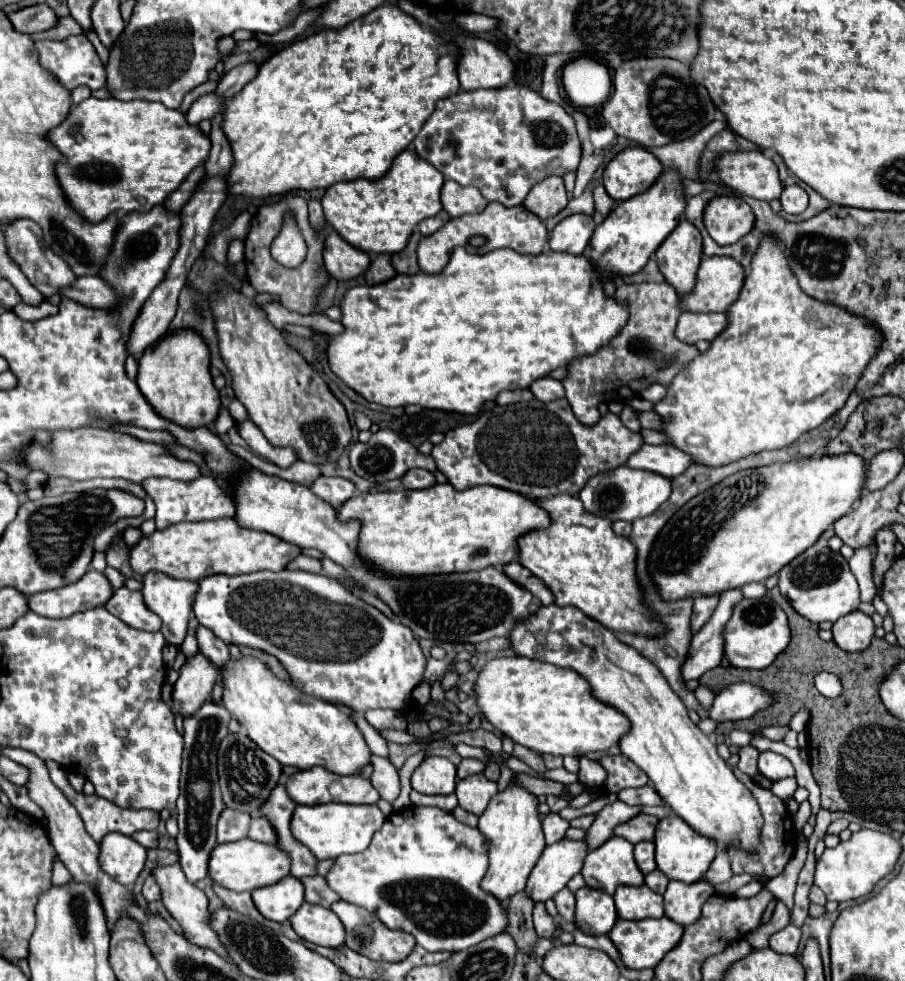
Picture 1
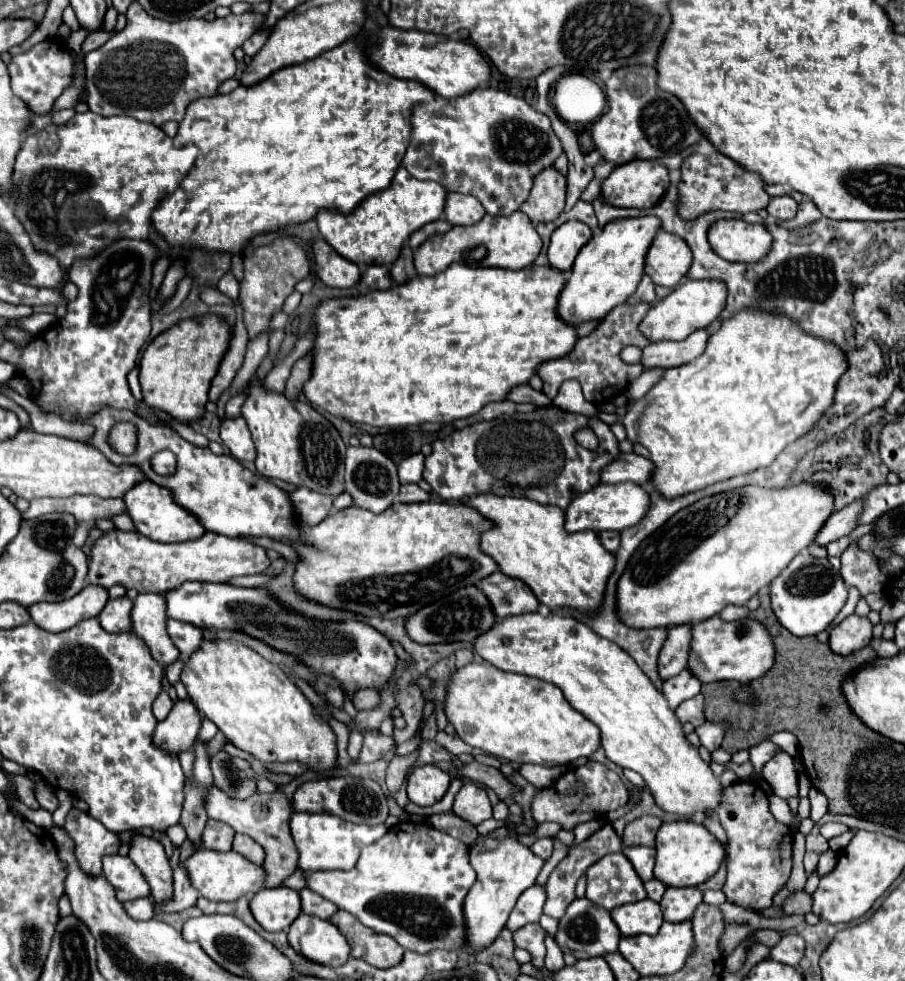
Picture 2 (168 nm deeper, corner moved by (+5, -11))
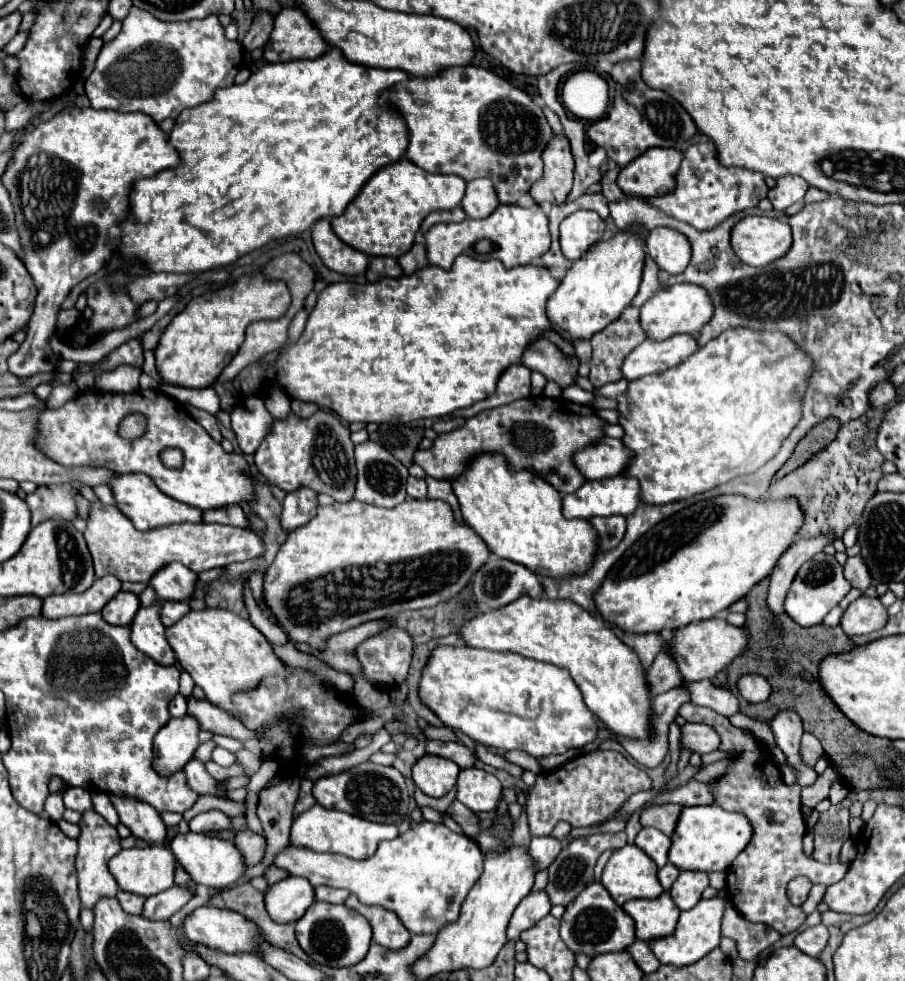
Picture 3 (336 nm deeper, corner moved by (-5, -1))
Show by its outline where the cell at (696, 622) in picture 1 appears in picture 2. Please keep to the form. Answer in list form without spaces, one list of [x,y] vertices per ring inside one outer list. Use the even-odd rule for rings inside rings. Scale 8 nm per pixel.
[[[691,625],[669,627],[667,641],[659,655],[659,675],[663,679],[677,675],[687,667],[687,657],[691,649]]]

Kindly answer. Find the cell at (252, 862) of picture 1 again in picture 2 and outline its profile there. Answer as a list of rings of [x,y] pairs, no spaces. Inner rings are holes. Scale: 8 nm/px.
[[[197,851],[187,861],[185,867],[189,871],[189,879],[193,887],[209,901],[237,901],[243,895],[253,895],[265,887],[265,869],[261,865],[255,865],[247,861],[237,851],[227,853],[215,853],[215,851]]]

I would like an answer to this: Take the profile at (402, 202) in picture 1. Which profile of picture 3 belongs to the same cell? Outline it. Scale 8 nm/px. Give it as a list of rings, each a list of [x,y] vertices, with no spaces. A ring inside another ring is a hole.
[[[399,159],[377,171],[353,203],[347,205],[343,215],[331,219],[331,225],[341,241],[357,247],[357,251],[363,251],[365,255],[401,257],[411,249],[421,221],[431,211],[457,207],[465,195],[465,187],[465,179],[457,175],[433,175],[421,171],[409,159]]]

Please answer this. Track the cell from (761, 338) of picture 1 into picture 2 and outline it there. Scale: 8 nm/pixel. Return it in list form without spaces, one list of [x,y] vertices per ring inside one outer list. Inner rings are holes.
[[[741,309],[733,317],[721,321],[721,327],[709,337],[703,355],[699,355],[691,363],[685,363],[683,367],[667,369],[663,379],[643,399],[633,401],[629,405],[625,419],[623,419],[623,425],[625,425],[625,431],[627,431],[627,439],[633,441],[633,445],[635,445],[635,453],[639,453],[639,455],[643,455],[643,457],[647,457],[649,461],[655,463],[655,475],[653,475],[655,487],[665,497],[671,499],[671,497],[679,497],[679,495],[691,493],[695,489],[703,489],[707,485],[713,485],[715,481],[723,481],[727,477],[743,475],[747,471],[755,471],[759,467],[771,465],[771,461],[775,461],[775,457],[789,443],[807,435],[817,425],[817,421],[823,417],[823,413],[833,405],[837,383],[843,377],[843,373],[847,373],[847,369],[849,369],[847,353],[843,349],[839,349],[833,341],[807,335],[793,319],[789,319],[783,313],[769,313],[769,311],[761,311],[761,309]]]

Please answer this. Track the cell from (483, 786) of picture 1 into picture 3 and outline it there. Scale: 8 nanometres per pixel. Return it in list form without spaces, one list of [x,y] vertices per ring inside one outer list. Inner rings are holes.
[[[469,767],[459,773],[457,799],[471,811],[495,811],[501,799],[501,783],[495,775]]]

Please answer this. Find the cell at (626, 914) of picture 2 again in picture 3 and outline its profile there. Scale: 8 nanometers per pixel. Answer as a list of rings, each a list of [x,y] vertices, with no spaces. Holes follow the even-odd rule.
[[[669,893],[657,899],[633,899],[623,905],[623,909],[633,917],[637,939],[651,943],[661,937],[673,935],[681,909],[673,903]]]

